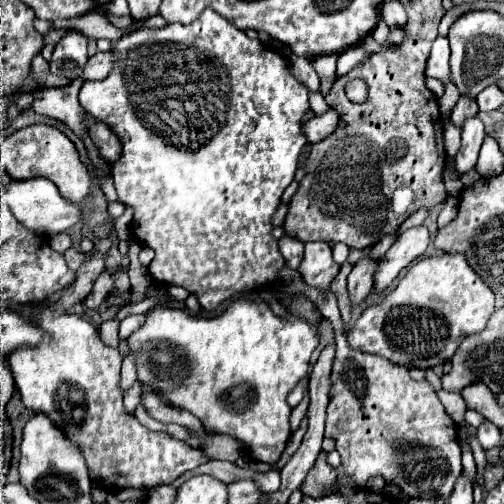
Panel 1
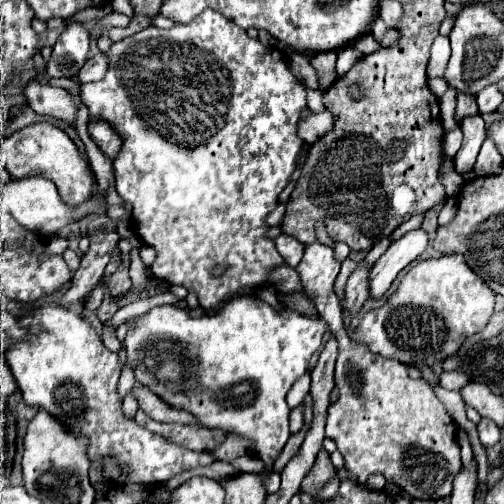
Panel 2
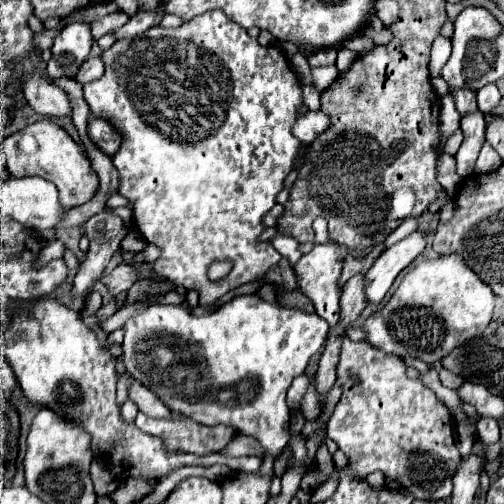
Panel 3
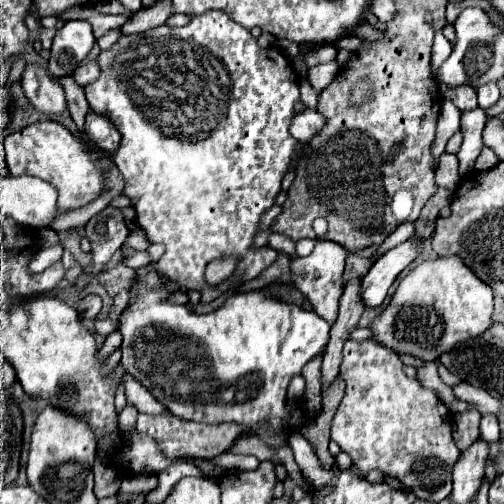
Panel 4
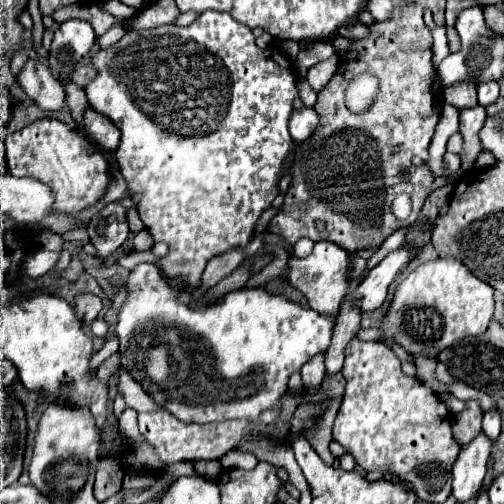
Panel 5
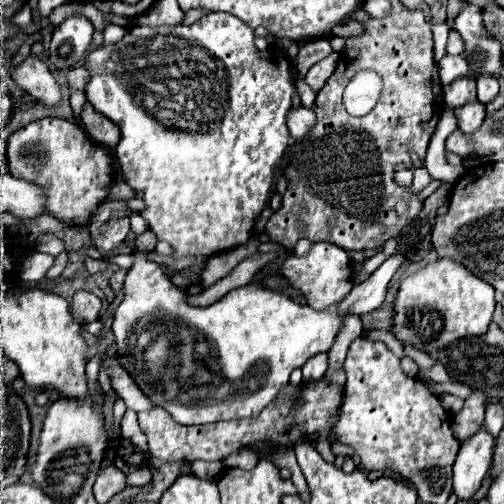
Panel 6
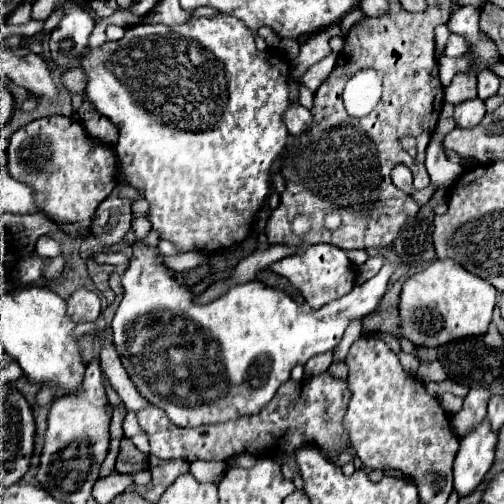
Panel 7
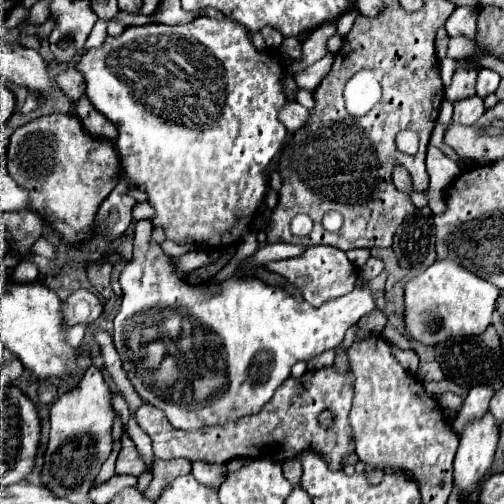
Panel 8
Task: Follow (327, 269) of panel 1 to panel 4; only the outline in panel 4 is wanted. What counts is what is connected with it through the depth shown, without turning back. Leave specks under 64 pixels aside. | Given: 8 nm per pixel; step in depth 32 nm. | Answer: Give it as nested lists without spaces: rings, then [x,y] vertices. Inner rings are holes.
[[[316,242],[314,250],[310,256],[298,258],[290,264],[292,276],[294,276],[294,286],[310,300],[314,306],[314,312],[328,320],[330,324],[336,322],[336,312],[338,312],[338,300],[342,296],[344,284],[342,284],[342,272],[344,272],[344,260],[346,260],[346,250],[336,244],[336,242]],[[372,340],[344,342],[338,376],[346,382],[346,392],[332,418],[330,438],[352,458],[352,470],[360,476],[382,470],[386,476],[400,480],[420,500],[440,502],[448,498],[452,492],[452,468],[460,458],[460,450],[452,440],[452,418],[446,404],[416,378],[408,378],[402,360],[394,352],[372,344]]]

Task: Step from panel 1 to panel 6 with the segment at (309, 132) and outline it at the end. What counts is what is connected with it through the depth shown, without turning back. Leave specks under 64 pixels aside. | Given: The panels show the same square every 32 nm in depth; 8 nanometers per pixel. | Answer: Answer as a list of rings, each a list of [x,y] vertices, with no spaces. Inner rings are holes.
[[[292,108],[288,114],[288,130],[294,140],[302,140],[316,124],[316,114],[310,108]]]

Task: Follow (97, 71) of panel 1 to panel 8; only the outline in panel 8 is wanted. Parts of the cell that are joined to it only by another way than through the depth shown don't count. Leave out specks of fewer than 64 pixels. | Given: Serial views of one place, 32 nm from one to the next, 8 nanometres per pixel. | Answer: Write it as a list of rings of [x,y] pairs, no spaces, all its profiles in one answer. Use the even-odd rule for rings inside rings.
[[[68,68],[66,72],[62,72],[56,82],[64,90],[64,94],[70,96],[70,100],[78,100],[84,94],[84,76],[76,68]]]

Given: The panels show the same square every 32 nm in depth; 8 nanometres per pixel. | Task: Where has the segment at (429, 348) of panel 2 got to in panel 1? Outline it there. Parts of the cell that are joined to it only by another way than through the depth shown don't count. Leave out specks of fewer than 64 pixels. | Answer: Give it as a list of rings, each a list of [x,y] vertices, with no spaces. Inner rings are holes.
[[[430,256],[418,260],[378,304],[366,306],[346,338],[352,348],[382,356],[392,364],[428,370],[450,360],[466,336],[486,326],[492,312],[494,292],[476,276],[464,256]]]

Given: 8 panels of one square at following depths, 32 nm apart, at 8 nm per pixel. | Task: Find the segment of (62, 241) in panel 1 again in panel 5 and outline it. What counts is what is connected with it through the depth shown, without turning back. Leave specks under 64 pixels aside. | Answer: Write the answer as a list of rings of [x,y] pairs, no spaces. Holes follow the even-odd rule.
[[[38,250],[26,260],[24,272],[30,278],[38,278],[44,272],[48,272],[52,268],[52,264],[58,262],[58,258],[60,258],[60,250]]]

